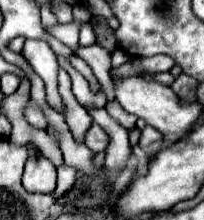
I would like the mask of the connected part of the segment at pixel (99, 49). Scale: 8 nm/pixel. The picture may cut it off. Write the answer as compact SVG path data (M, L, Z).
M93 44L93 46L79 46L77 52L75 52L79 58L83 58L95 72L97 80L101 82L101 90L107 94L109 100L115 98L115 86L113 86L113 80L111 80L111 52L99 44Z

